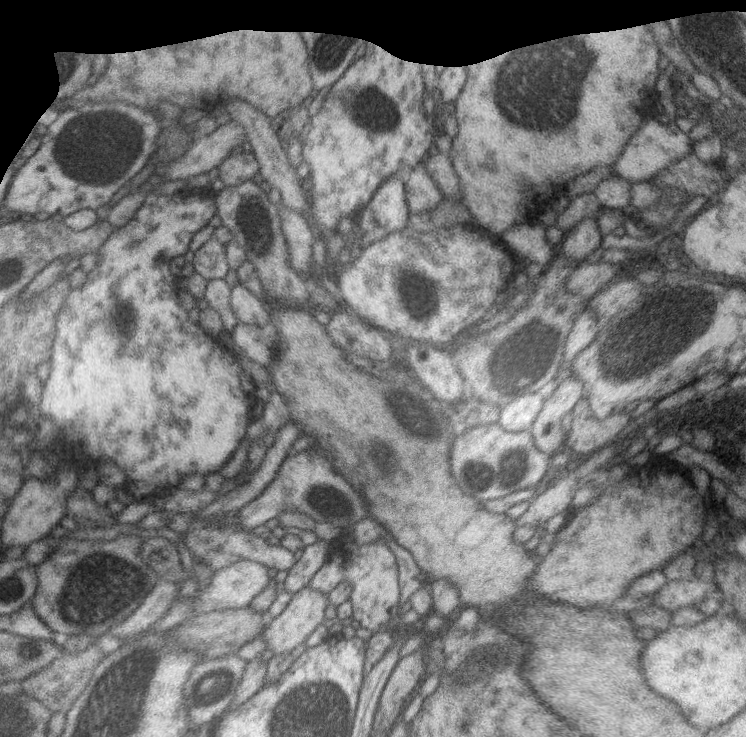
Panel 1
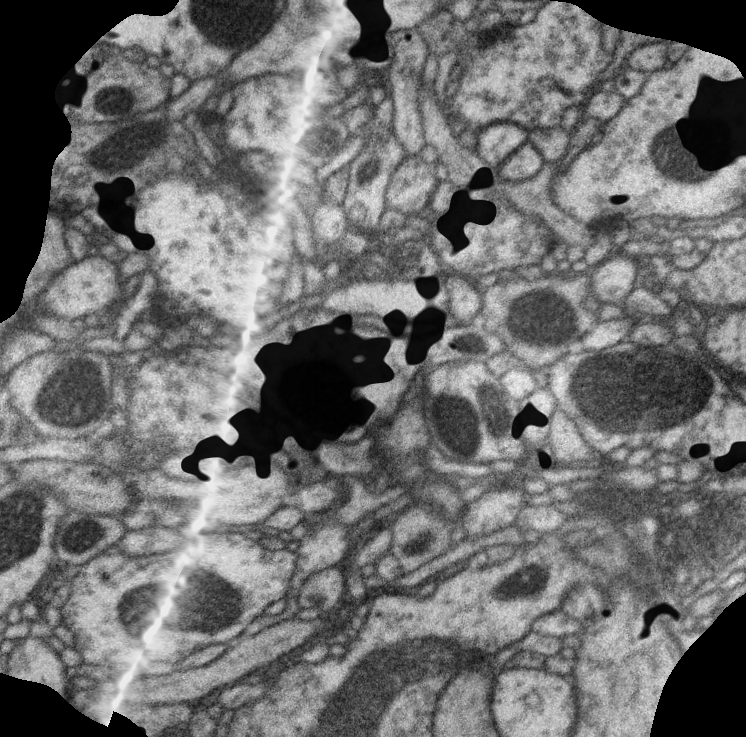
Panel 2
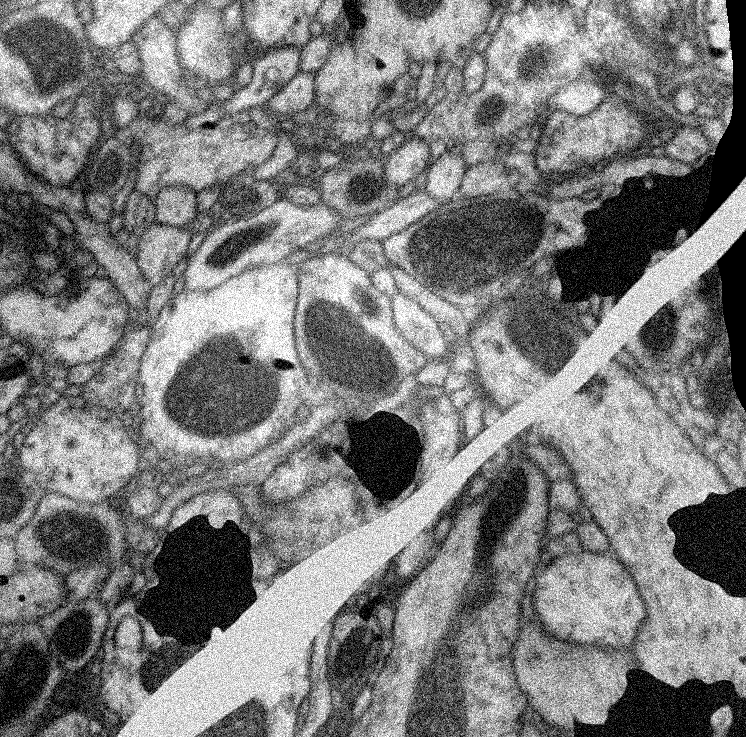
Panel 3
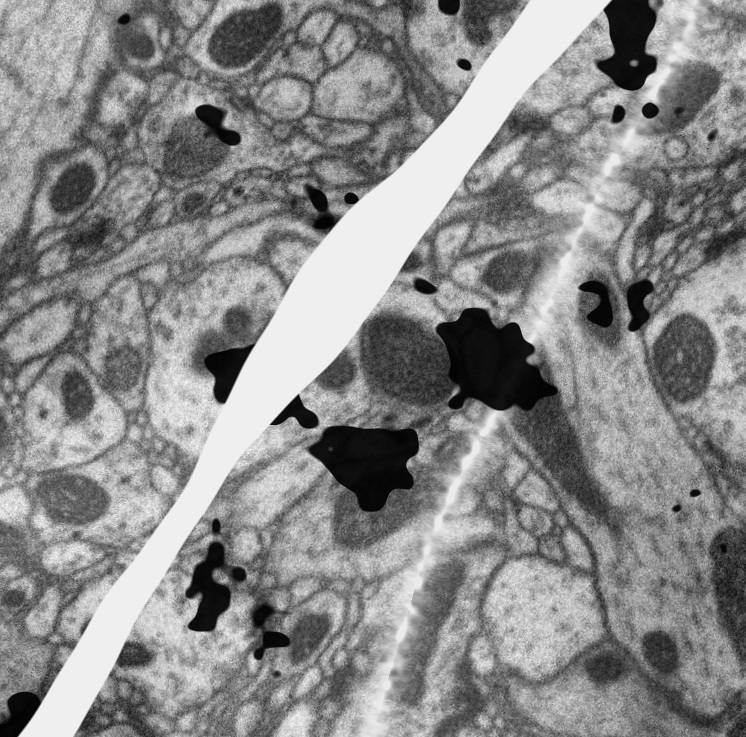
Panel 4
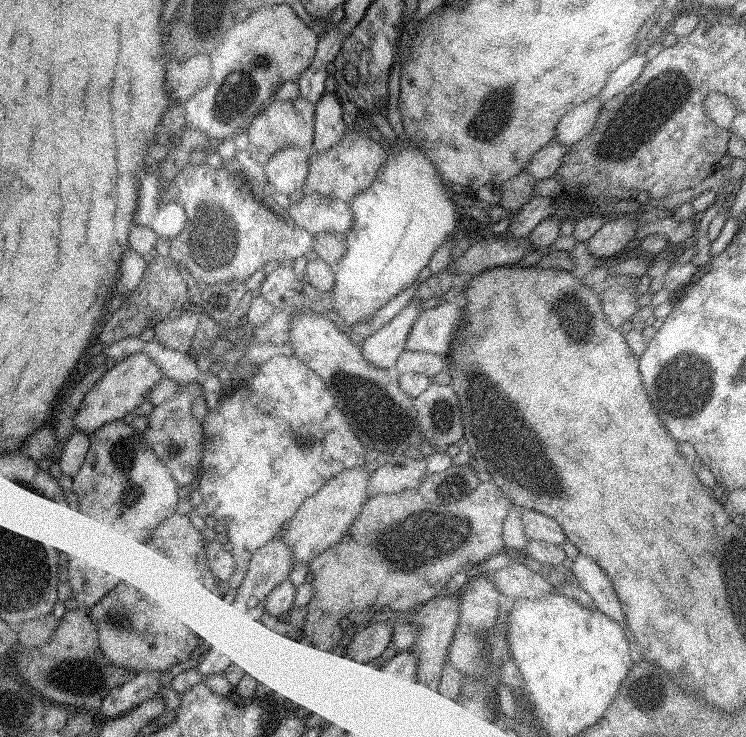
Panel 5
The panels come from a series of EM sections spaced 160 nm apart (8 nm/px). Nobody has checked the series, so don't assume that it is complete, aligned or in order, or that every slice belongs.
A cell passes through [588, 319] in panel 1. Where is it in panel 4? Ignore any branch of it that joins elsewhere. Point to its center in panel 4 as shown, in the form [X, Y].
[563, 199]

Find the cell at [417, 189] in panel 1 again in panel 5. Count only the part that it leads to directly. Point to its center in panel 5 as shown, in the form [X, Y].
[288, 173]

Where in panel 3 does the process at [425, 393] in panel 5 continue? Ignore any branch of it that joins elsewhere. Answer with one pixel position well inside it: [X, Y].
[414, 323]

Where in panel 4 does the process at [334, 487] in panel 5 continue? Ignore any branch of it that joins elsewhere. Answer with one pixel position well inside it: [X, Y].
[270, 491]

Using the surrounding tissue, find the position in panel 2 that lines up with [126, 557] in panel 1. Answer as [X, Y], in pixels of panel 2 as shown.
[108, 376]

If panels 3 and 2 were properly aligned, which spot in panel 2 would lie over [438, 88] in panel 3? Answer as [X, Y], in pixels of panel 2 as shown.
[672, 246]

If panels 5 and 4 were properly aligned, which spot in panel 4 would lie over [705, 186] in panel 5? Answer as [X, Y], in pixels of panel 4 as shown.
[727, 167]

